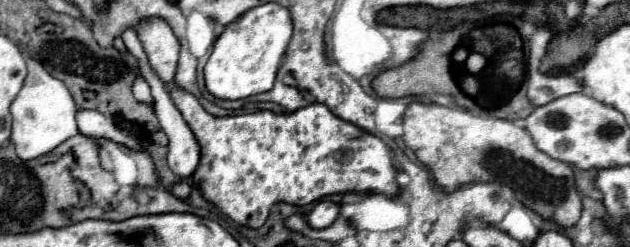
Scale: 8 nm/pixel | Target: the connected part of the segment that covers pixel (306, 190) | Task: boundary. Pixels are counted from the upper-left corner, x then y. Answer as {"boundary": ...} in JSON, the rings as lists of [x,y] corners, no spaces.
{"boundary":[[[161,18],[147,20],[137,28],[137,34],[139,40],[143,42],[151,66],[155,68],[157,76],[167,84],[175,106],[181,110],[185,122],[189,124],[197,142],[201,144],[201,162],[193,174],[195,186],[199,188],[199,192],[207,202],[215,204],[233,222],[249,228],[261,228],[269,216],[271,206],[277,202],[305,206],[323,196],[339,194],[339,192],[375,192],[375,194],[385,194],[389,198],[397,196],[399,186],[395,180],[397,172],[393,168],[391,150],[385,146],[381,138],[357,128],[351,122],[337,118],[323,104],[311,104],[291,114],[275,114],[269,110],[261,110],[243,116],[225,116],[225,118],[211,116],[201,108],[201,104],[193,94],[183,92],[173,84],[173,74],[179,58],[179,40],[175,38],[167,22]]]}

